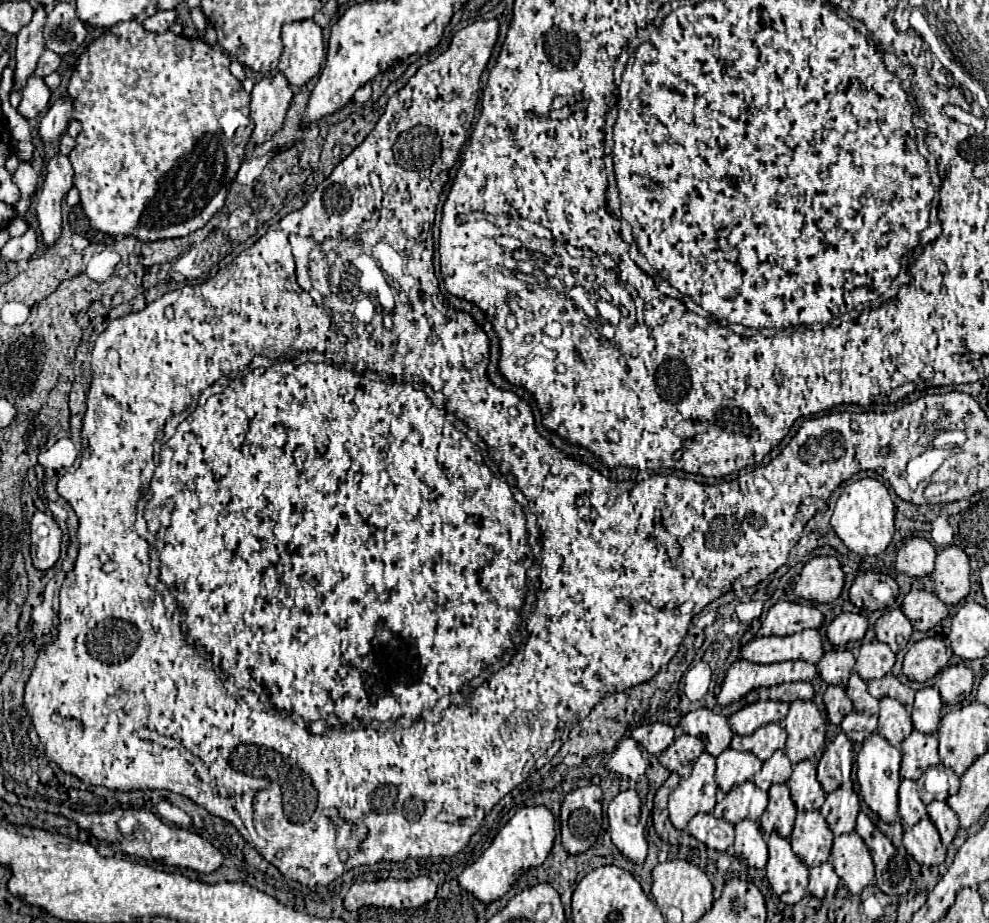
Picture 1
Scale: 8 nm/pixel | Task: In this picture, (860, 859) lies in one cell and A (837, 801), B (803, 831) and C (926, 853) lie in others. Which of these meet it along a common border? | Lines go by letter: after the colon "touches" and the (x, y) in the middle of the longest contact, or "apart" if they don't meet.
A: touches (844, 833)
B: touches (831, 847)
C: apart

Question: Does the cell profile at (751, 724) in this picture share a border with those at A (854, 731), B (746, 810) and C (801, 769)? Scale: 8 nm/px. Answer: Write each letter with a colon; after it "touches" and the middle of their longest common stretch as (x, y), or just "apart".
A: apart
B: apart
C: apart

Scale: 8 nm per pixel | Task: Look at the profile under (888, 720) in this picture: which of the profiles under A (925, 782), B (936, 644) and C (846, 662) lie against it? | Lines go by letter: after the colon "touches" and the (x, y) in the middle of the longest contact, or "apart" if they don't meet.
A: apart
B: apart
C: apart

